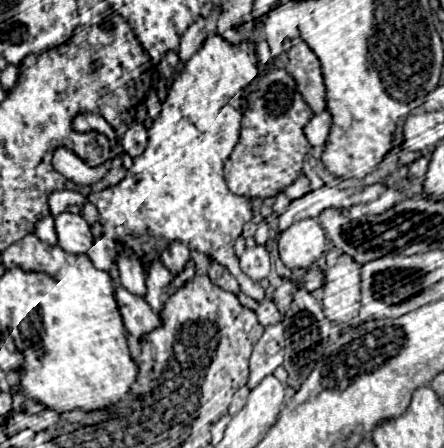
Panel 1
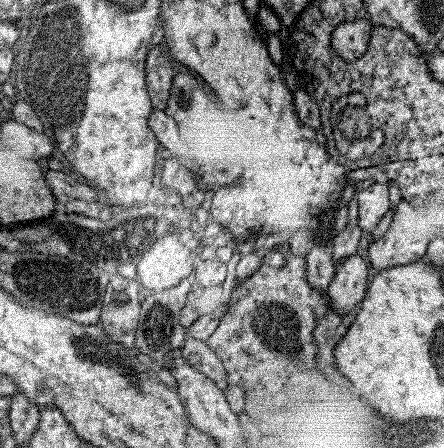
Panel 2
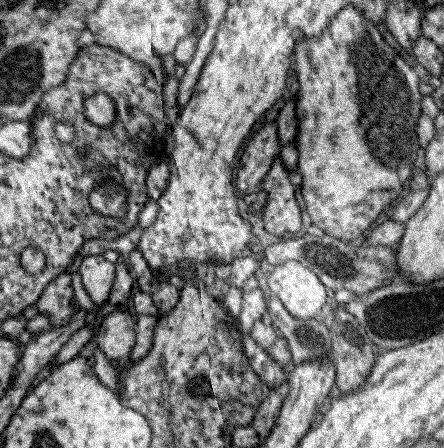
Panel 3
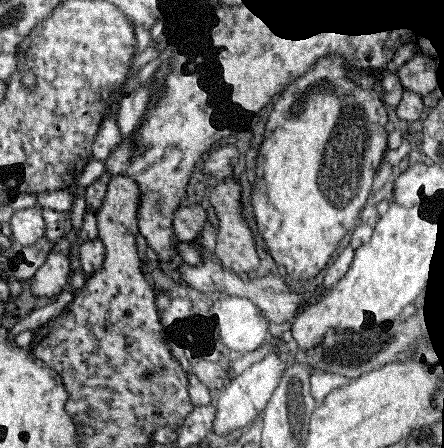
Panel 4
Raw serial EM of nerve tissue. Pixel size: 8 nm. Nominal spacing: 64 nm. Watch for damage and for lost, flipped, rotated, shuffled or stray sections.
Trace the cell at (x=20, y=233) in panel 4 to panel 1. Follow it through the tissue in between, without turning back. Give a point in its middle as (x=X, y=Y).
(x=76, y=237)

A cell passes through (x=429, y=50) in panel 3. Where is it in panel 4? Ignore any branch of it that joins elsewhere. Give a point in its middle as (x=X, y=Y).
(x=411, y=107)

